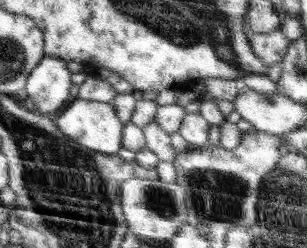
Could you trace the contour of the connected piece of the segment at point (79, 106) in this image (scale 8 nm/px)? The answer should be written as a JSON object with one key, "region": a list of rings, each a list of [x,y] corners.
{"region":[[[79,98],[71,103],[57,116],[59,130],[79,144],[96,150],[97,153],[116,154],[122,147],[122,128],[124,124],[117,116],[115,107],[111,103],[86,101]]]}

